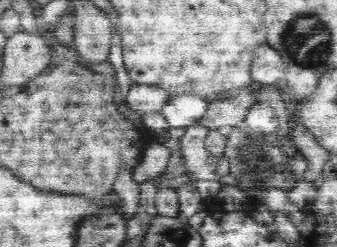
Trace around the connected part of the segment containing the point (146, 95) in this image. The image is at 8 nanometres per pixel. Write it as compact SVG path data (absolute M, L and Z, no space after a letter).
M132 82L125 97L126 105L139 116L159 112L171 95L163 87Z

